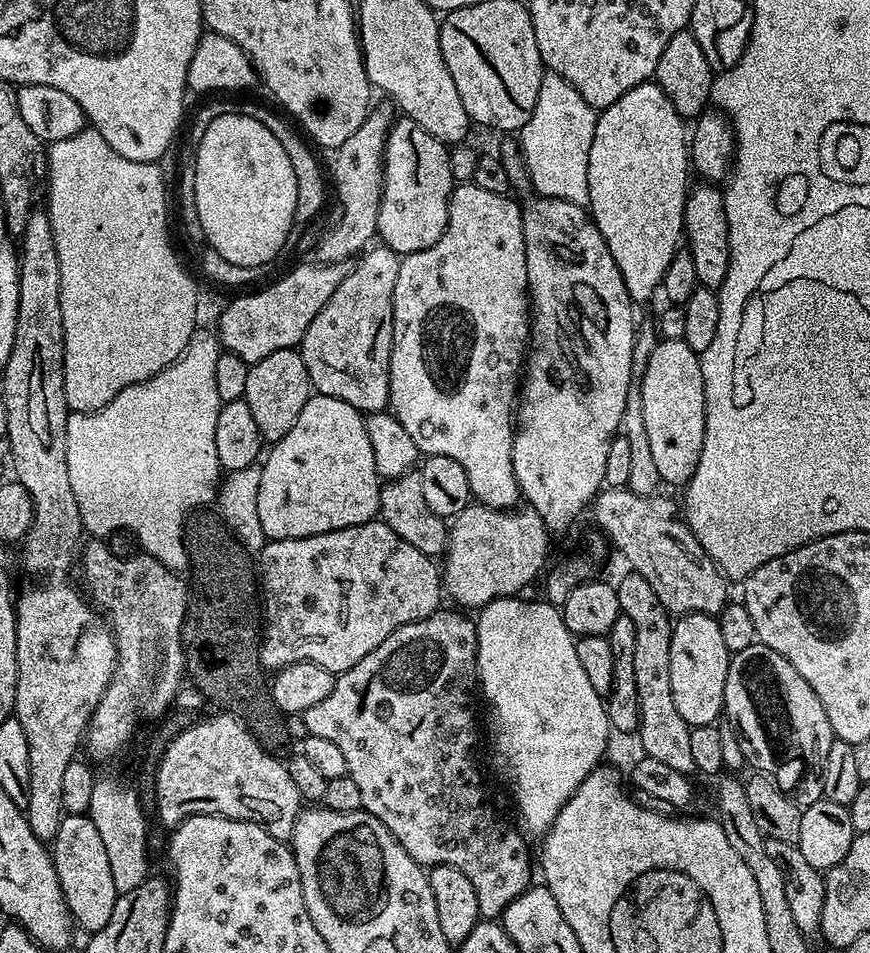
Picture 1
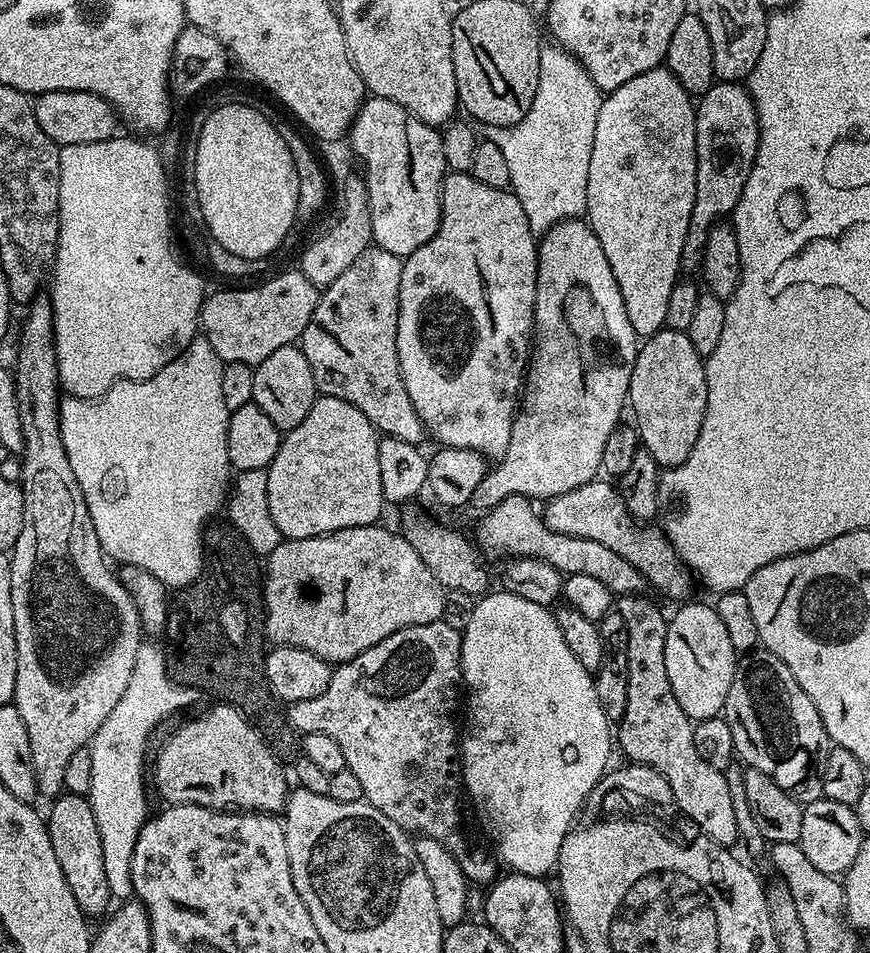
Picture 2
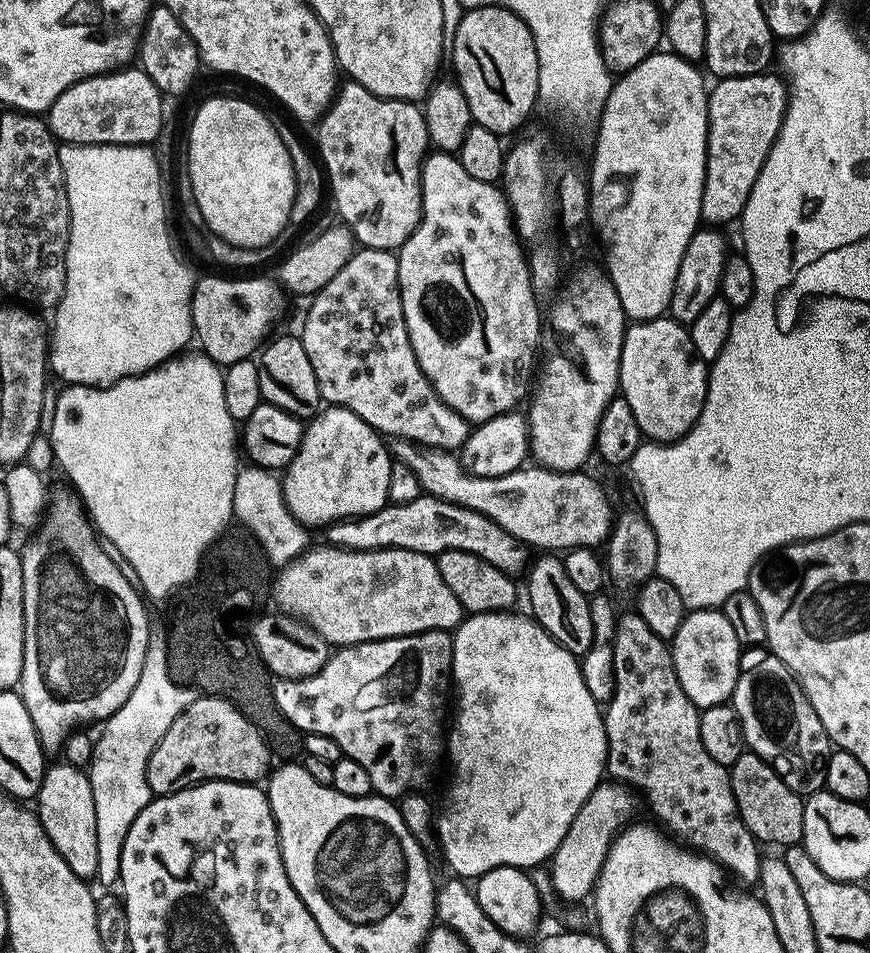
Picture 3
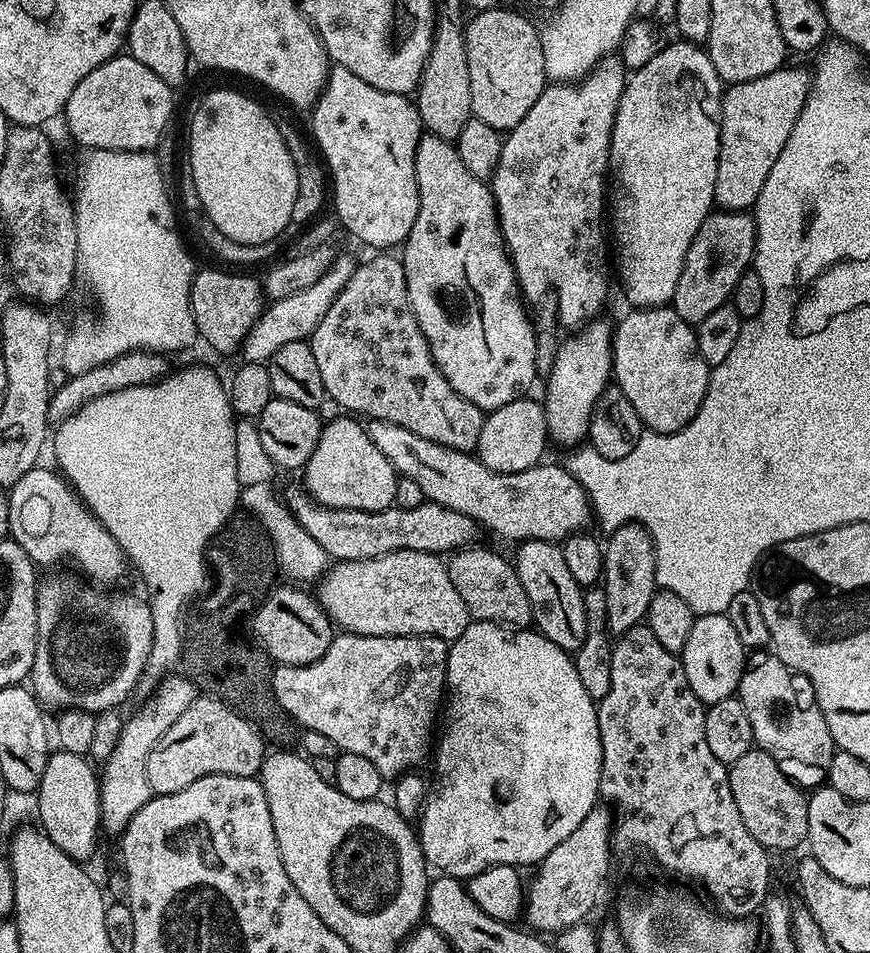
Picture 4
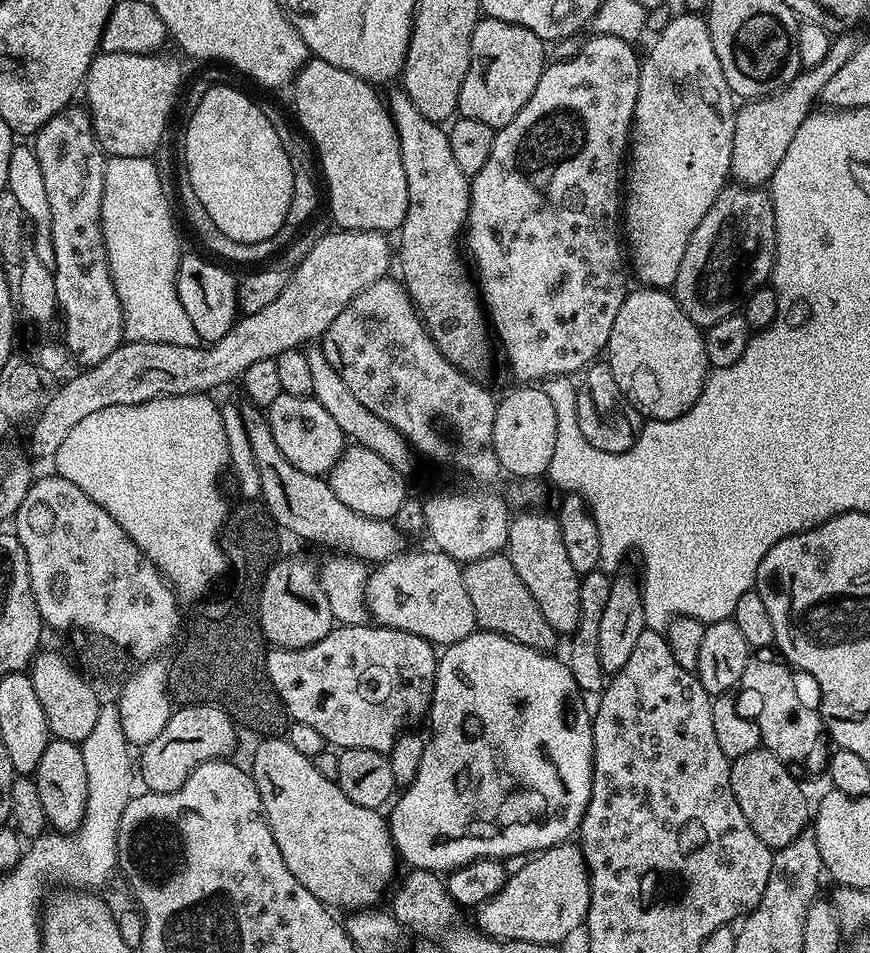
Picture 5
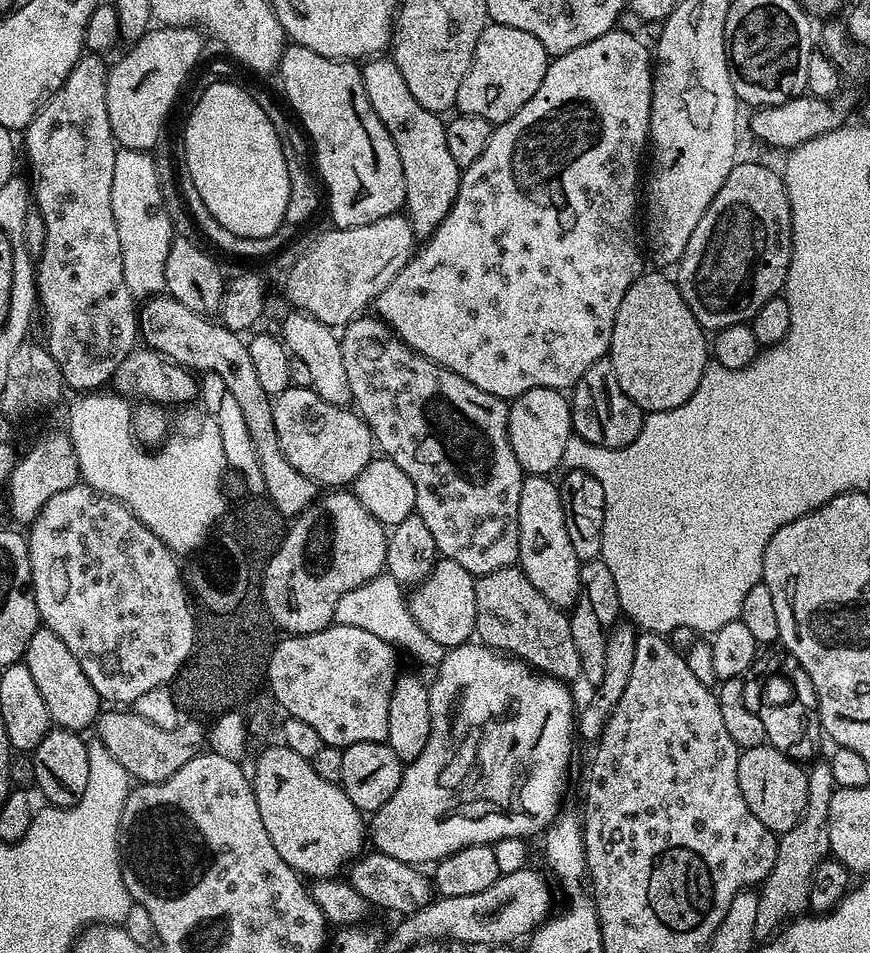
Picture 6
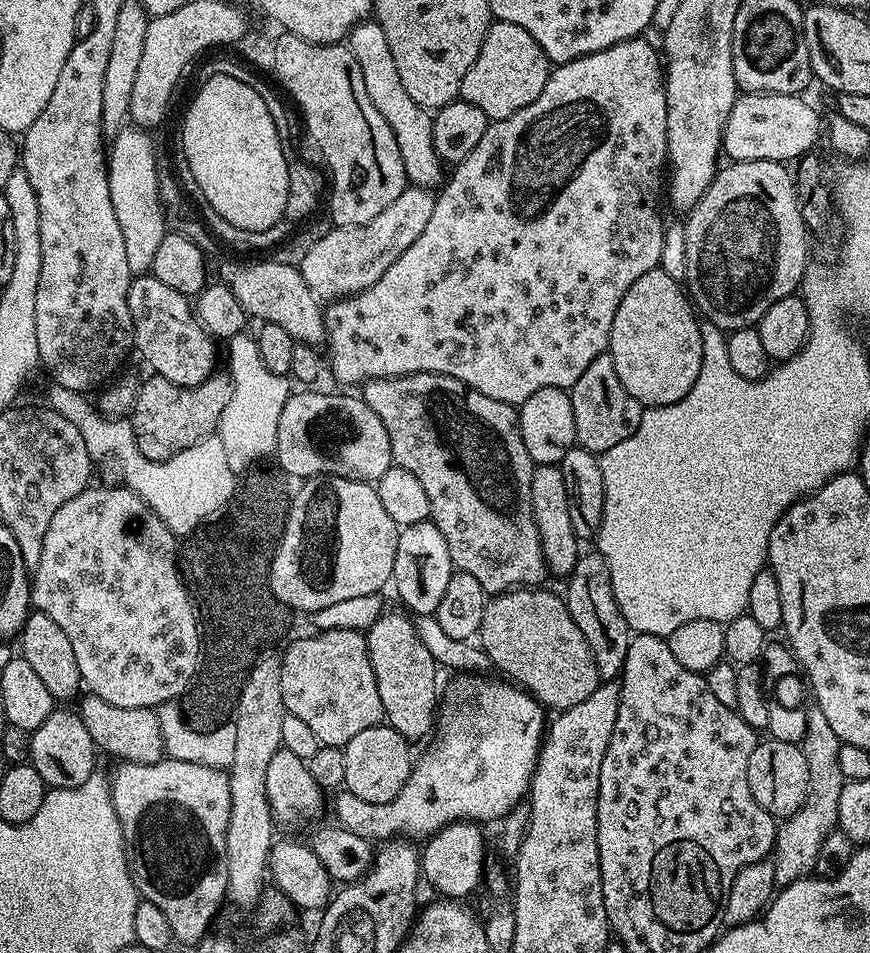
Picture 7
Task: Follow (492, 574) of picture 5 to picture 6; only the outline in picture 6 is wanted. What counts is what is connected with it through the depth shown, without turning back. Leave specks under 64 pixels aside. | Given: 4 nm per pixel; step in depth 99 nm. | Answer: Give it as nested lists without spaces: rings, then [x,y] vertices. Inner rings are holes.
[[[519,567],[494,570],[494,574],[476,577],[474,586],[476,607],[475,635],[486,648],[495,648],[523,664],[529,664],[537,672],[553,676],[565,682],[579,681],[580,659],[578,646],[574,646],[574,634],[570,634],[570,616],[563,608],[556,608],[534,586]]]

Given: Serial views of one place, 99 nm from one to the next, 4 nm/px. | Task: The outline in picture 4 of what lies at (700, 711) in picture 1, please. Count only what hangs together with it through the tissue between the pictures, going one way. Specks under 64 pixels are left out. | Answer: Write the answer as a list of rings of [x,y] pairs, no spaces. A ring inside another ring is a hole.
[[[718,612],[709,616],[697,615],[692,621],[690,638],[686,638],[682,653],[684,673],[690,690],[694,690],[694,694],[706,706],[729,699],[739,689],[740,679],[744,677],[744,655],[744,644],[738,638],[738,630],[734,630],[728,615]]]

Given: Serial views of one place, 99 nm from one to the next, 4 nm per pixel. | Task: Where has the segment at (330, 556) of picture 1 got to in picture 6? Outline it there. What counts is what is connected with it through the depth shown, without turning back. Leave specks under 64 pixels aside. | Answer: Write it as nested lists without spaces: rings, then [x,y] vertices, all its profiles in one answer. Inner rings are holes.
[[[437,559],[432,567],[432,572],[419,584],[411,589],[407,597],[410,614],[414,614],[414,622],[434,638],[446,650],[457,648],[460,644],[467,644],[473,639],[476,630],[476,607],[474,606],[474,586],[476,577],[471,576],[465,568],[458,566],[453,560]]]

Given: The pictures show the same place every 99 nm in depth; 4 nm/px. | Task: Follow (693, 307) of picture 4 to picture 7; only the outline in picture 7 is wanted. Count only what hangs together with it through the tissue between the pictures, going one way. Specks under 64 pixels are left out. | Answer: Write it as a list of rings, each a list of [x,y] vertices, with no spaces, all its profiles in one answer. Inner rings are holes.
[[[737,160],[725,163],[710,182],[706,194],[702,194],[702,198],[687,213],[688,220],[686,219],[684,224],[686,272],[683,281],[686,283],[686,291],[697,313],[707,323],[718,326],[722,330],[750,328],[759,325],[762,314],[766,314],[766,310],[770,310],[770,306],[774,306],[774,302],[793,295],[799,289],[800,283],[804,280],[804,273],[810,267],[810,259],[808,260],[810,233],[804,226],[804,215],[800,213],[802,201],[798,195],[793,173],[791,171],[788,173],[784,168],[787,167],[778,160],[759,160],[758,162]]]

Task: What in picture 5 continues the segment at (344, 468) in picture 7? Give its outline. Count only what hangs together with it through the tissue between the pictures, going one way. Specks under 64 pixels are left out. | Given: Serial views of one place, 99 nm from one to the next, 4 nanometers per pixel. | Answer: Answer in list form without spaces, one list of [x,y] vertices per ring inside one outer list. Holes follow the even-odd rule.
[[[285,392],[266,410],[270,422],[270,434],[274,434],[274,442],[278,450],[286,454],[286,462],[290,462],[298,470],[306,470],[306,474],[327,477],[332,468],[340,461],[340,455],[346,447],[346,437],[338,422],[330,418],[330,413],[322,410],[322,406],[312,396],[291,396]]]

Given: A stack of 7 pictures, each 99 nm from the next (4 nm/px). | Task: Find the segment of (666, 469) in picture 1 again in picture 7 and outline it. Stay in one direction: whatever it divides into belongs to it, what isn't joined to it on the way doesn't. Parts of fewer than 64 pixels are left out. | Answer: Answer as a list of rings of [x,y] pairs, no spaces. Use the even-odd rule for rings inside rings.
[[[661,267],[652,268],[646,274],[642,274],[642,278],[638,278],[638,282],[634,282],[634,286],[630,286],[630,290],[626,290],[626,298],[622,298],[622,302],[618,302],[618,310],[614,314],[614,326],[610,330],[607,352],[614,358],[614,370],[618,370],[618,378],[622,378],[622,386],[626,386],[626,390],[630,390],[630,394],[638,403],[650,408],[657,408],[658,406],[670,406],[679,400],[688,399],[688,395],[694,391],[698,382],[698,370],[702,370],[700,325],[701,321],[698,319],[698,313],[686,291],[685,285],[666,274]]]

